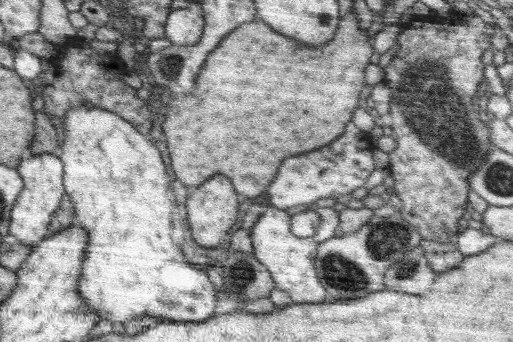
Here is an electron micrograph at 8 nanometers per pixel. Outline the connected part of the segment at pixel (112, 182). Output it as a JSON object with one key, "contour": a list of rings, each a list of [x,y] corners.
{"contour":[[[79,106],[71,108],[65,115],[65,120],[62,121],[64,131],[63,140],[59,141],[58,151],[59,156],[66,164],[65,184],[67,196],[74,202],[74,214],[78,219],[79,225],[89,234],[89,243],[86,247],[85,259],[82,261],[82,275],[78,281],[78,291],[82,294],[83,301],[89,305],[95,313],[99,315],[99,321],[127,321],[133,319],[137,315],[143,313],[153,313],[153,317],[163,317],[163,319],[181,319],[181,321],[205,321],[215,313],[215,289],[214,282],[209,281],[209,274],[205,271],[199,271],[197,267],[191,267],[189,263],[179,263],[175,259],[171,259],[169,255],[173,255],[173,251],[179,251],[179,247],[171,241],[171,213],[173,213],[173,203],[167,197],[167,169],[165,163],[161,161],[161,155],[157,151],[157,147],[147,141],[141,131],[134,126],[126,118],[119,117],[119,114],[111,113],[106,109],[101,109],[95,106]]]}

